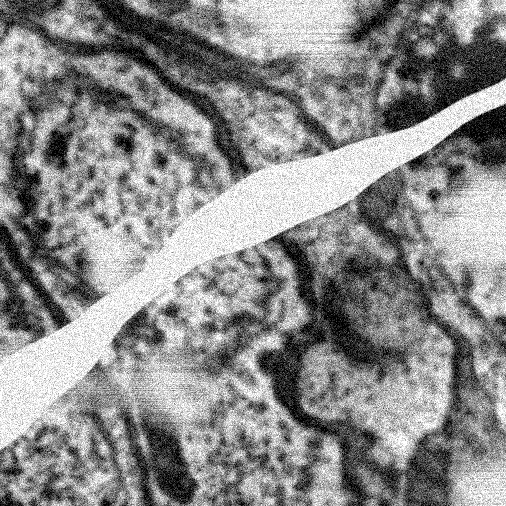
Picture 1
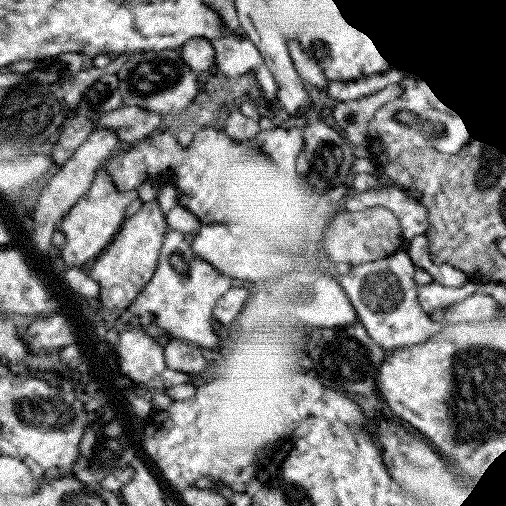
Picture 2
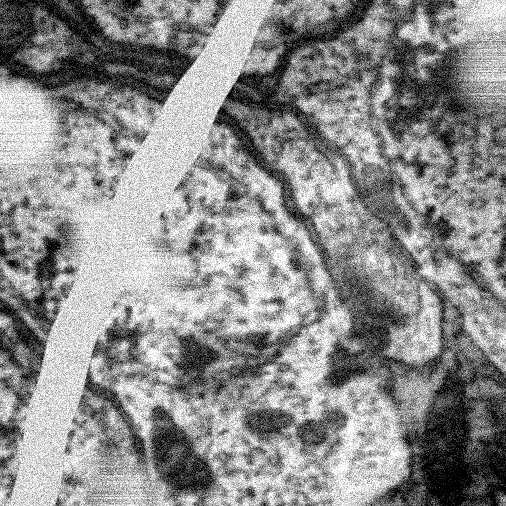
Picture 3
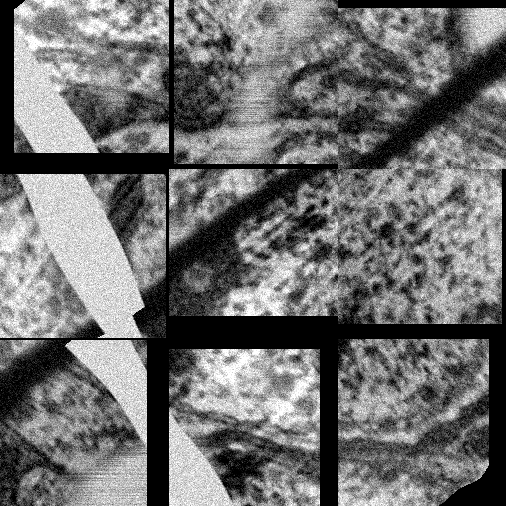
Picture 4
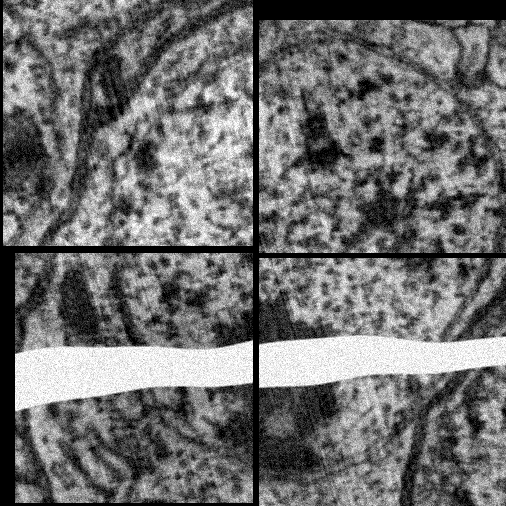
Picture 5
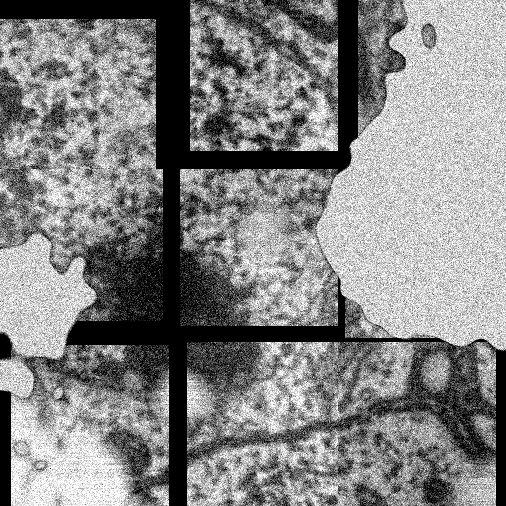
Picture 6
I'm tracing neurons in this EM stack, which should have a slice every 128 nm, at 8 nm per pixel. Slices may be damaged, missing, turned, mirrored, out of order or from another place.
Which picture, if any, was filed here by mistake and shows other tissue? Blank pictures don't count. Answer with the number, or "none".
2

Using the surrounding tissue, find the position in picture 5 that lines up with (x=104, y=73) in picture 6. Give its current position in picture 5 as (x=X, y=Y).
(x=301, y=104)

